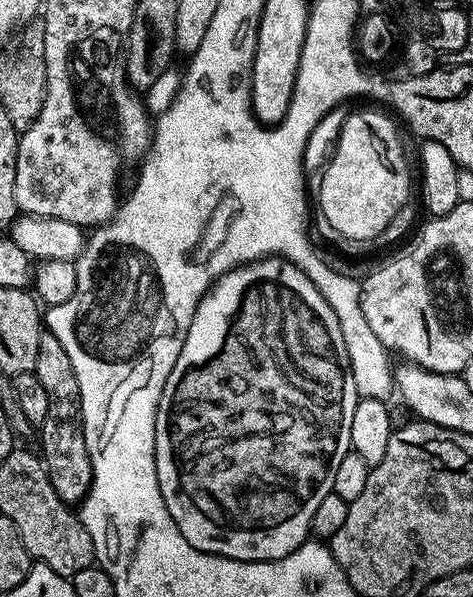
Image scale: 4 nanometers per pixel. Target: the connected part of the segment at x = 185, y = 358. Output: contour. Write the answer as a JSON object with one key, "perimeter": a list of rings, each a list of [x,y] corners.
{"perimeter":[[[276,256],[261,258],[258,262],[247,263],[246,266],[236,266],[233,270],[227,271],[222,278],[218,278],[209,287],[209,291],[202,296],[201,303],[197,306],[191,328],[183,340],[183,348],[179,352],[179,360],[175,360],[175,368],[171,368],[171,376],[167,376],[167,380],[163,384],[163,392],[159,396],[159,404],[157,405],[157,419],[155,420],[155,452],[153,455],[157,465],[159,492],[163,496],[167,512],[171,512],[171,520],[175,520],[175,524],[179,528],[179,532],[183,532],[187,544],[191,544],[208,554],[218,554],[224,558],[243,560],[244,562],[270,562],[271,560],[279,560],[283,556],[298,550],[310,537],[315,508],[319,508],[319,503],[323,500],[323,496],[333,493],[335,472],[338,470],[343,456],[351,453],[351,416],[355,416],[358,397],[359,395],[355,388],[355,376],[347,356],[347,344],[343,344],[343,332],[339,329],[339,319],[335,317],[331,304],[327,304],[327,300],[323,300],[319,288],[315,288],[315,284],[311,284],[309,277],[295,263],[289,262],[286,258]]]}

